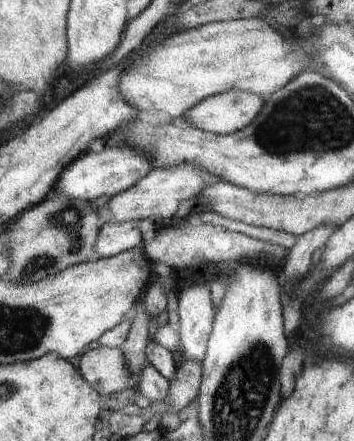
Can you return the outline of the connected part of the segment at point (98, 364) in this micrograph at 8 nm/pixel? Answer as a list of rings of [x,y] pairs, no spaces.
[[[100,346],[88,349],[77,358],[79,370],[99,394],[128,392],[140,384],[139,374],[135,374],[120,348]]]

